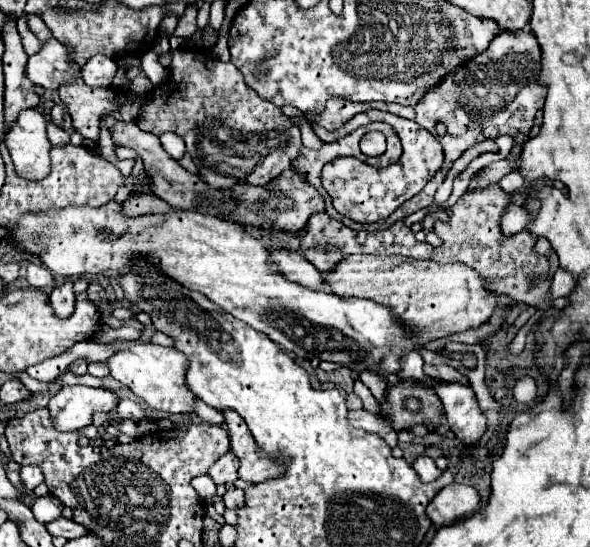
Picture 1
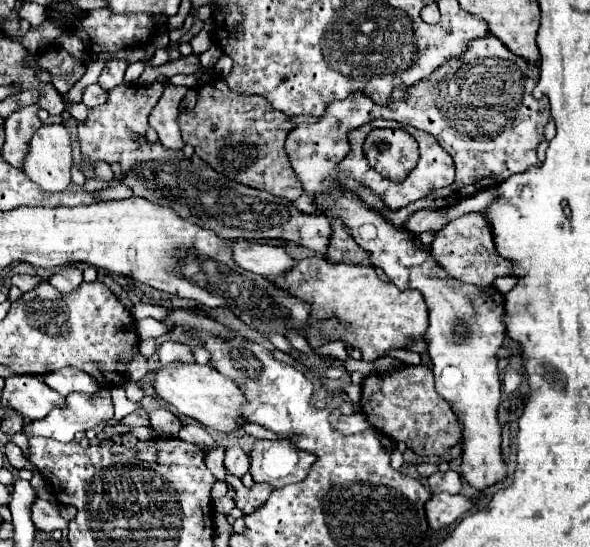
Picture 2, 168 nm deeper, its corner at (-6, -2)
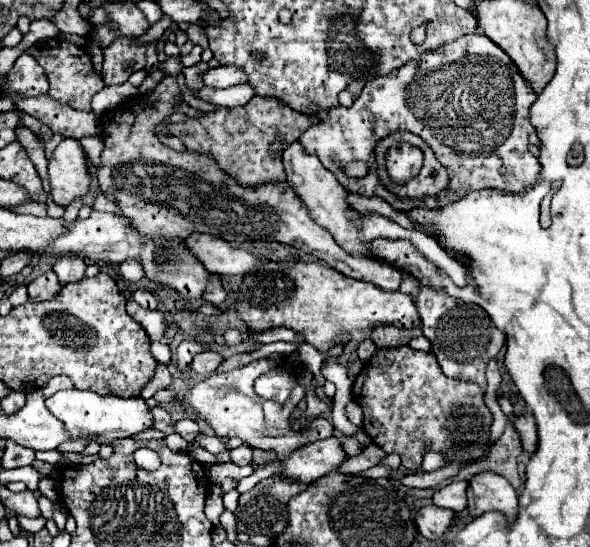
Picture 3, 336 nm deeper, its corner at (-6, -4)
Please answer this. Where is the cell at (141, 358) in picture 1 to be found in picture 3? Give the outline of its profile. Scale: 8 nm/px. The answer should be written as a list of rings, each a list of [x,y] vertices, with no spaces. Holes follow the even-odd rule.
[[[258,359],[252,361],[244,367],[238,367],[228,373],[214,373],[210,379],[202,383],[194,383],[186,395],[184,401],[198,413],[202,415],[210,427],[216,431],[220,437],[240,437],[244,443],[250,447],[262,449],[262,451],[274,451],[280,459],[288,457],[294,449],[300,449],[302,445],[310,445],[314,441],[332,437],[332,423],[328,419],[314,419],[308,427],[294,431],[290,424],[290,416],[297,404],[305,397],[305,388],[297,384],[293,389],[289,399],[284,405],[276,401],[262,399],[254,393],[254,379],[260,377],[260,373],[270,371],[268,359]]]

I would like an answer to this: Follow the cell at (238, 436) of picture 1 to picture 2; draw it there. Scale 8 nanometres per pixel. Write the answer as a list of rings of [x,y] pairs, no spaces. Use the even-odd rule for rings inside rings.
[[[262,439],[256,441],[256,449],[250,451],[250,475],[256,483],[268,483],[278,489],[304,481],[314,461],[312,453],[300,451],[288,441]]]

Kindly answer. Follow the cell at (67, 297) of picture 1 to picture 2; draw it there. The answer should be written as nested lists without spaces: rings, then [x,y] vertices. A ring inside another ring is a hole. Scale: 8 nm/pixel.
[[[66,267],[58,273],[54,273],[50,279],[52,287],[56,287],[62,295],[68,295],[72,291],[76,291],[82,285],[82,271],[78,267]]]

